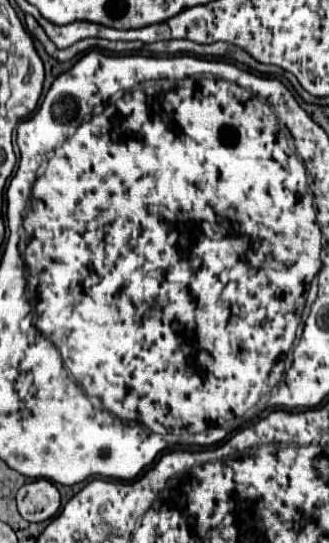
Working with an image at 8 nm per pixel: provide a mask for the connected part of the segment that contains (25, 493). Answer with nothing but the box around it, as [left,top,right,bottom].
[16,479,60,523]

